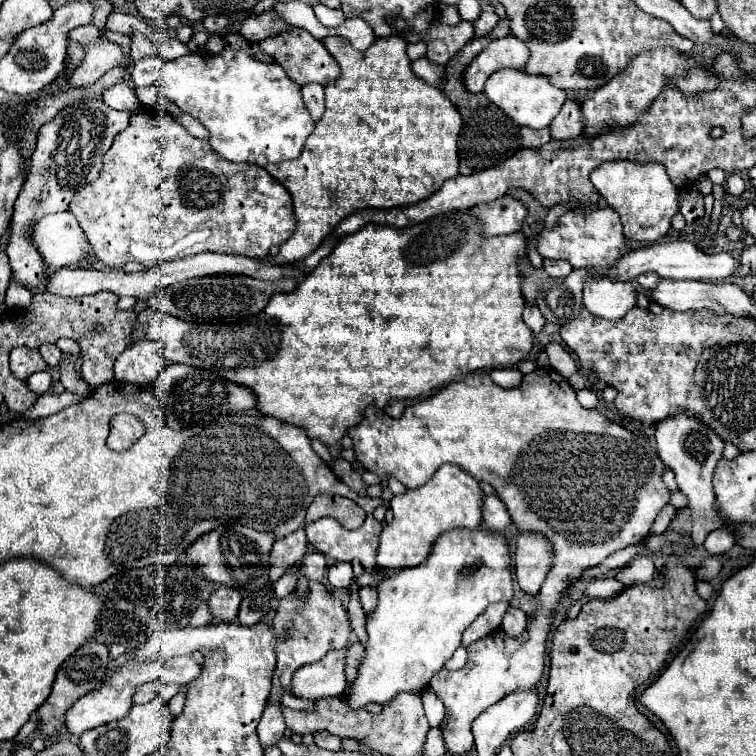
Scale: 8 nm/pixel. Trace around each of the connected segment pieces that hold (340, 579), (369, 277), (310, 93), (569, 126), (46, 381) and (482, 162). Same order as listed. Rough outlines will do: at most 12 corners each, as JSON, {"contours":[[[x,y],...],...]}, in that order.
{"contours":[[[348,561],[328,567],[326,579],[334,589],[346,589],[354,575]],[[368,225],[166,363],[334,447],[532,349],[524,233]],[[302,87],[304,103],[314,121],[324,113],[324,87]],[[566,101],[550,125],[556,141],[582,133],[580,103]],[[34,373],[30,389],[42,395],[50,389],[50,373]],[[490,37],[448,61],[440,91],[464,119],[460,173],[490,169],[520,149],[520,125],[462,83]]]}

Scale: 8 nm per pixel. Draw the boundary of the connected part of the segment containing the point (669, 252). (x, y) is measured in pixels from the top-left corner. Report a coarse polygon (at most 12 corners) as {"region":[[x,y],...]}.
{"region":[[688,241],[654,243],[622,255],[606,271],[634,281],[654,271],[664,279],[714,283],[738,261],[704,253]]}

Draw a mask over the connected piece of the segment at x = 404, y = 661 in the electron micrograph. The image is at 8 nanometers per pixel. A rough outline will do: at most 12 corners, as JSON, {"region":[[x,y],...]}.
{"region":[[444,531],[378,585],[346,695],[422,691],[490,605],[512,599],[510,543]]}

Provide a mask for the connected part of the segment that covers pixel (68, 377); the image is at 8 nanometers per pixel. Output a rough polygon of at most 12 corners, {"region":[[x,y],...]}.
{"region":[[64,355],[60,381],[66,391],[88,397],[92,387],[76,373]]}

